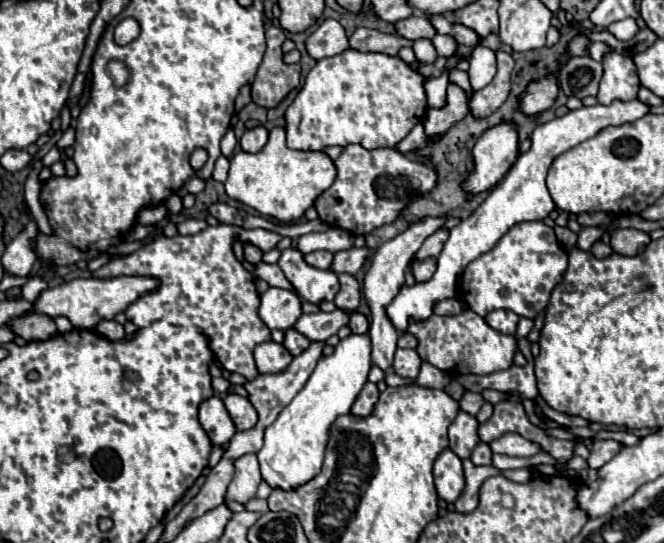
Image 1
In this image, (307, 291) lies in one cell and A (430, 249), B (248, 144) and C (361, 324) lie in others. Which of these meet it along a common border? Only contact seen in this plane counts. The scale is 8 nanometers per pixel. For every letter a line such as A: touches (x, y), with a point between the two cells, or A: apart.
A: apart
B: apart
C: apart

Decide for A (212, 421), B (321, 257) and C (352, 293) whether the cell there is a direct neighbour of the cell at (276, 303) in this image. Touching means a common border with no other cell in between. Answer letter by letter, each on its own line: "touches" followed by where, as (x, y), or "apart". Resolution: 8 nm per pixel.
A: apart
B: apart
C: apart

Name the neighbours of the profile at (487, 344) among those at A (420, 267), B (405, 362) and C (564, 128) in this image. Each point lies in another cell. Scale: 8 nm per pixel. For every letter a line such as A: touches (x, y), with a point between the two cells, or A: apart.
A: apart
B: touches (418, 356)
C: touches (416, 319)

